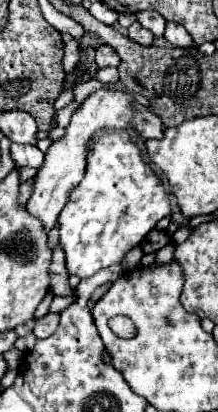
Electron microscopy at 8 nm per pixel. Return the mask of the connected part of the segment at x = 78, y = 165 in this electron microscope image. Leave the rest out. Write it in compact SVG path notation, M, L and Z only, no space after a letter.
M98 89L92 95L88 95L88 99L74 111L72 121L66 127L64 139L50 145L50 149L46 153L46 159L44 159L44 165L40 167L40 171L36 175L34 193L32 193L30 201L26 203L30 213L40 217L48 231L56 225L56 219L58 219L60 211L64 209L64 205L68 201L70 189L74 185L78 185L78 181L82 179L82 173L84 173L84 167L86 167L86 145L88 145L90 137L102 127L128 129L130 125L138 129L142 139L162 139L164 137L164 125L162 125L160 117L154 115L152 111L148 111L146 107L142 107L140 103L136 103L132 95L122 93L122 91Z

